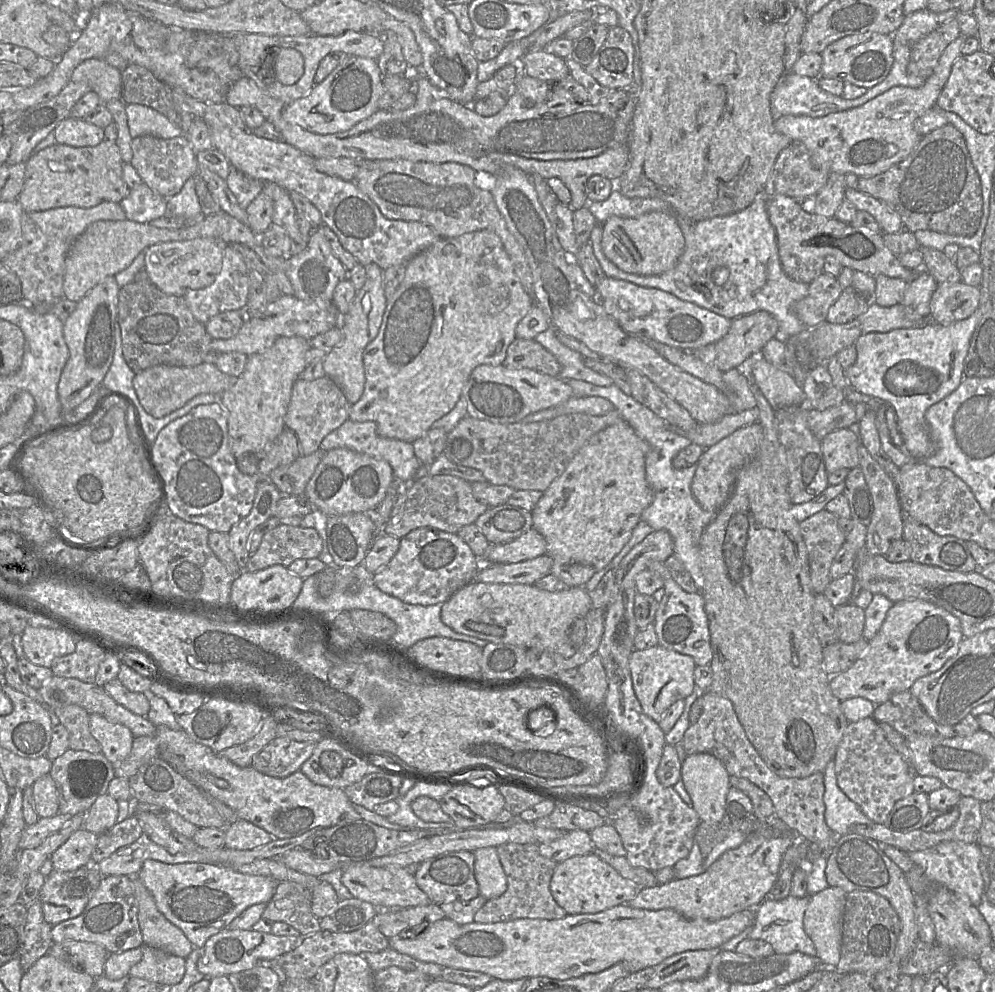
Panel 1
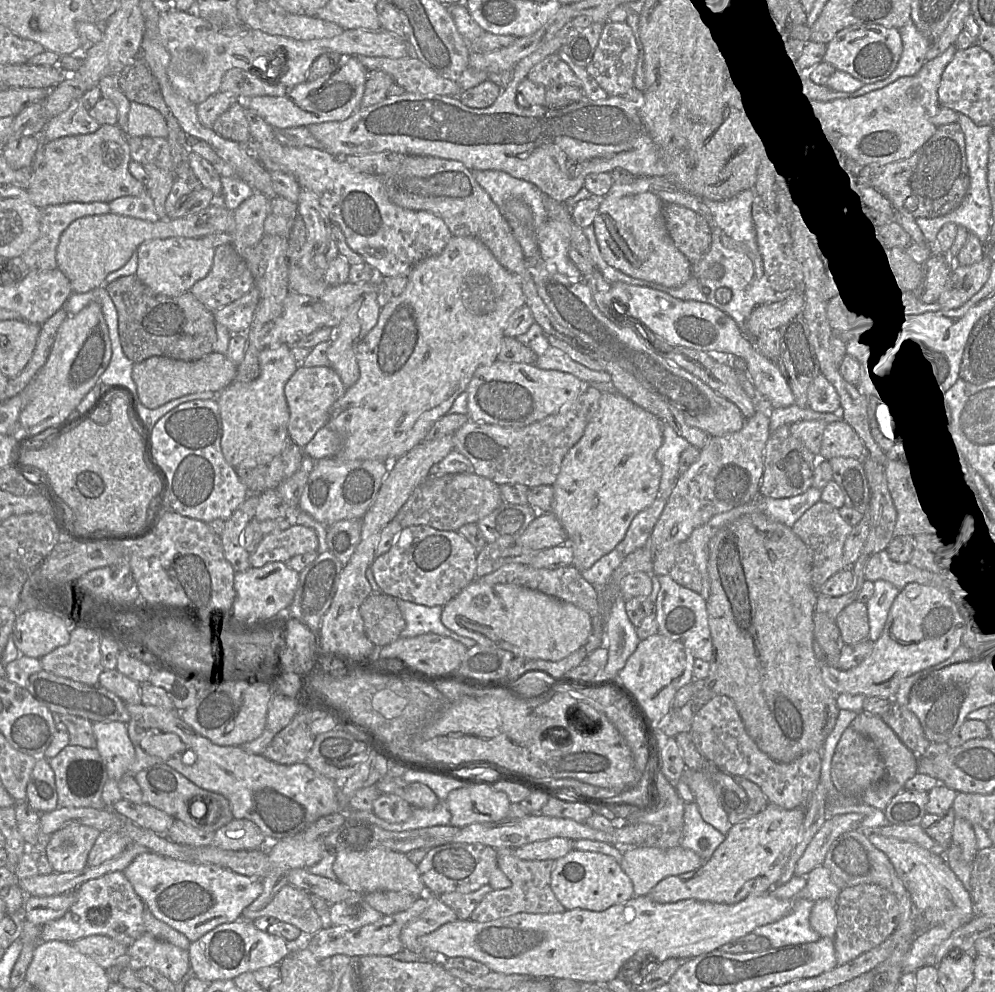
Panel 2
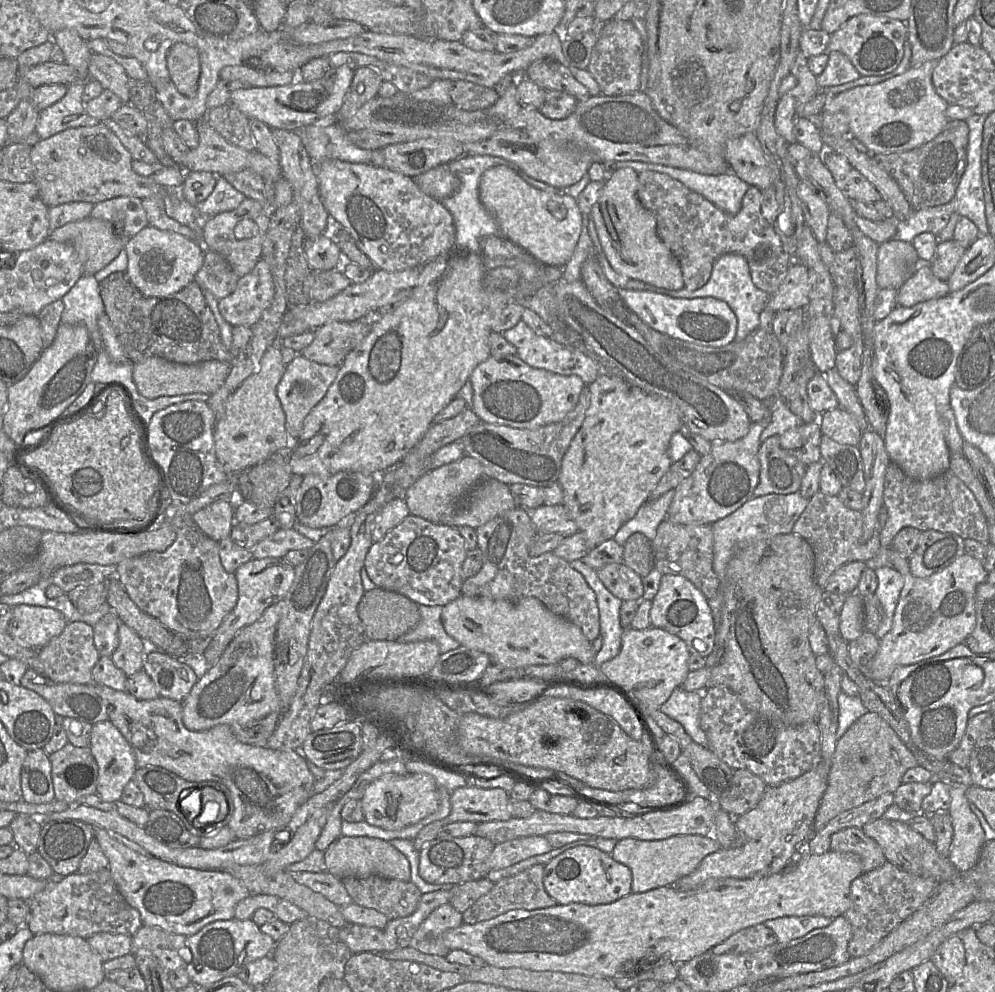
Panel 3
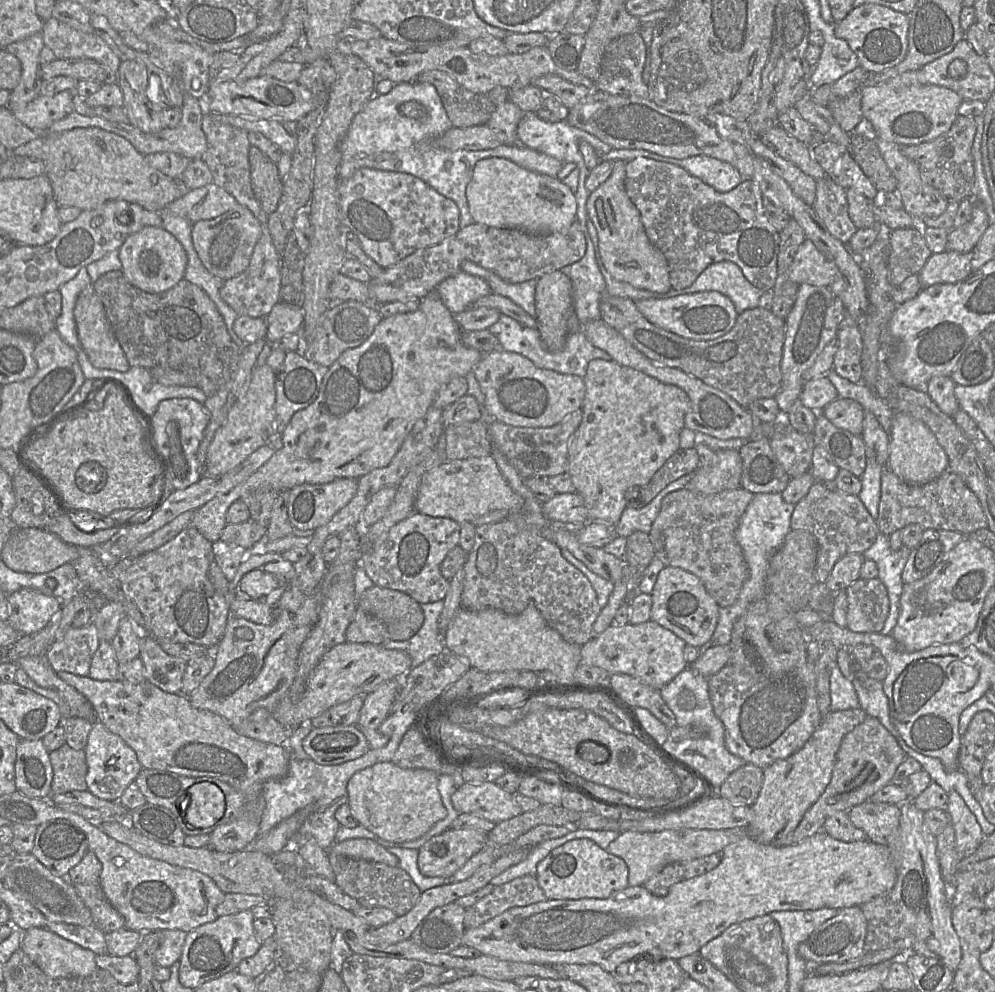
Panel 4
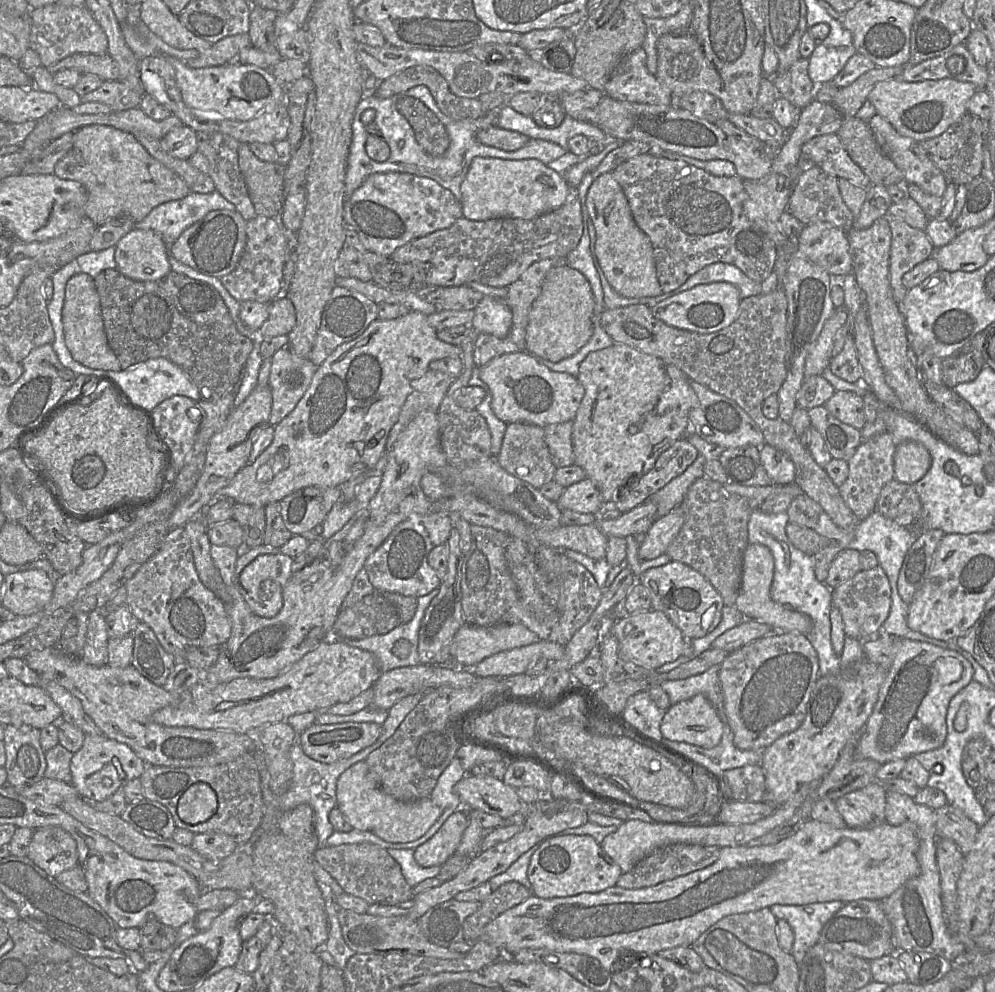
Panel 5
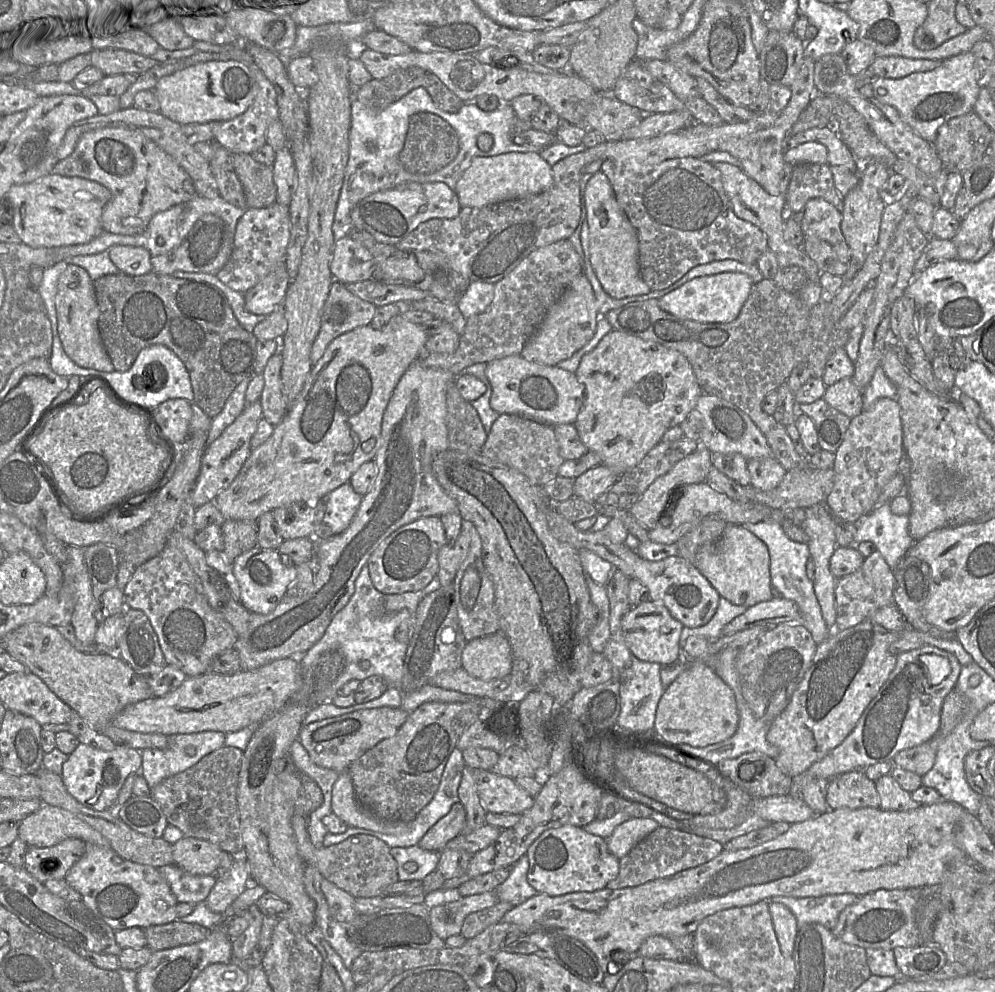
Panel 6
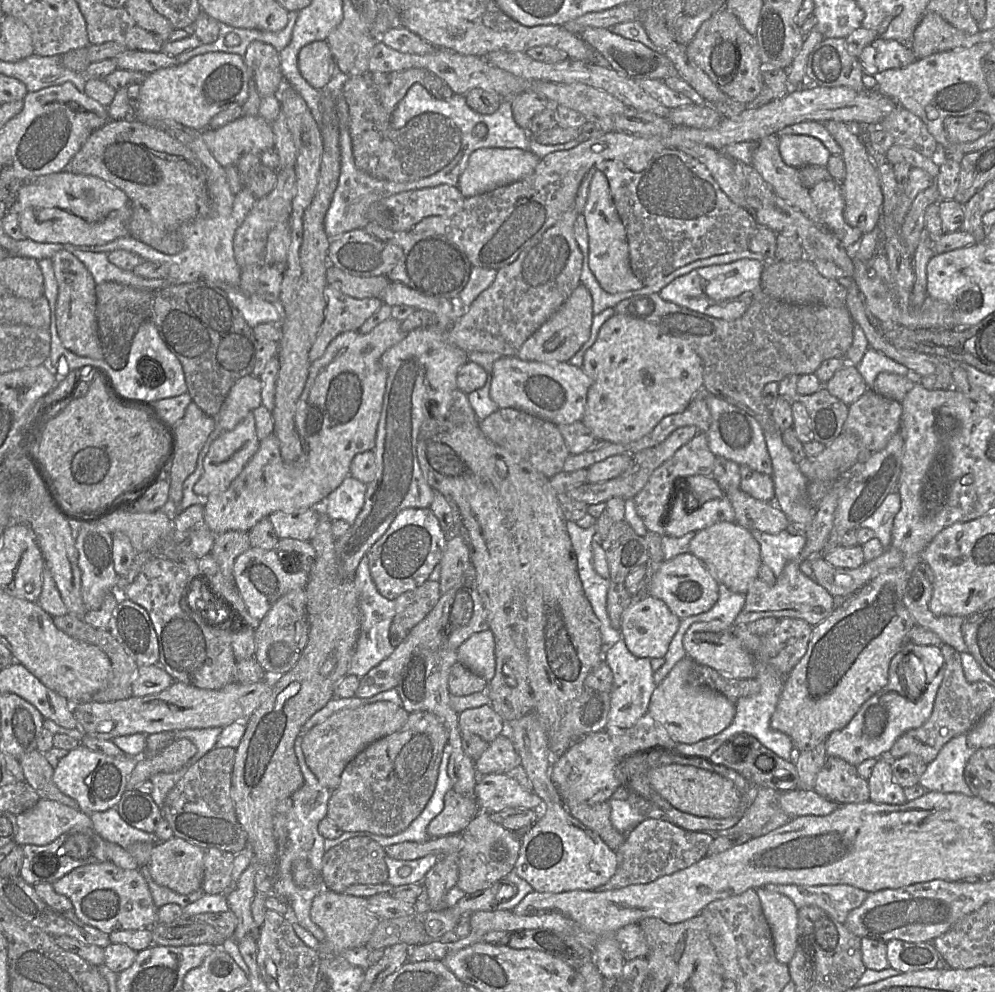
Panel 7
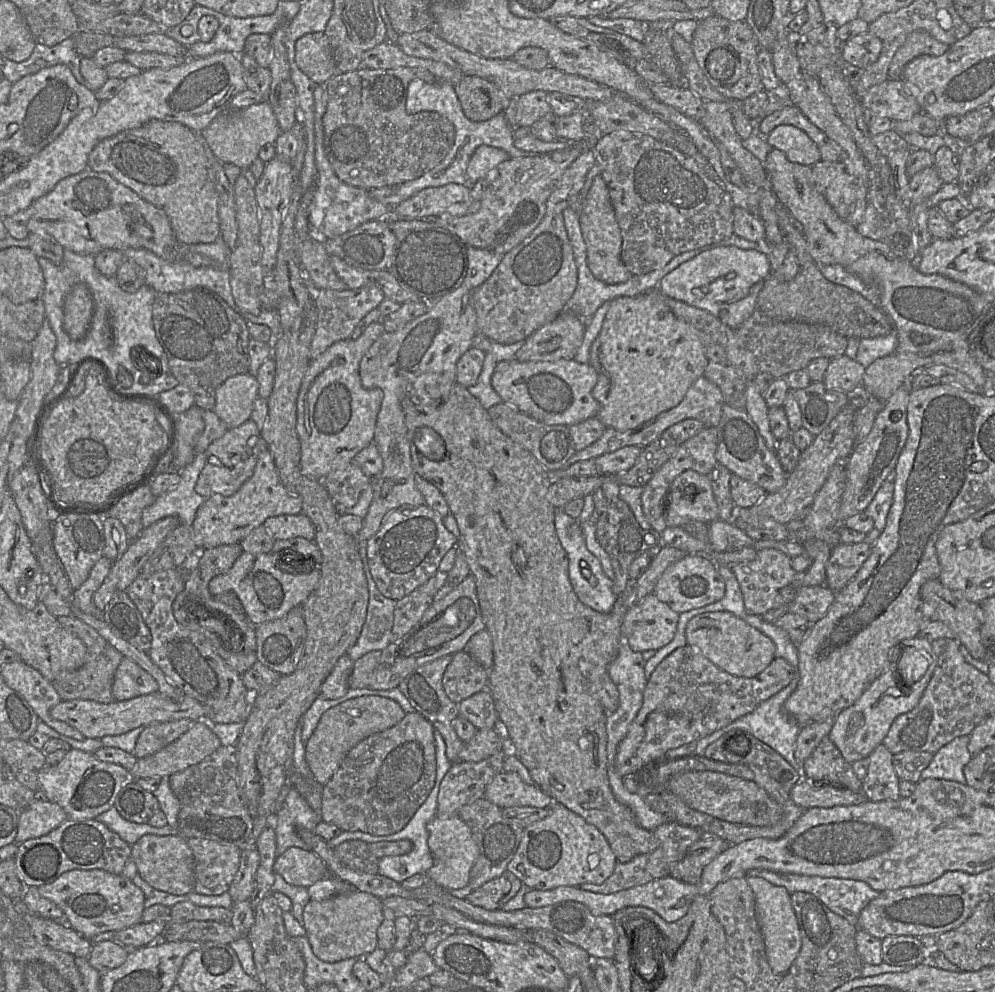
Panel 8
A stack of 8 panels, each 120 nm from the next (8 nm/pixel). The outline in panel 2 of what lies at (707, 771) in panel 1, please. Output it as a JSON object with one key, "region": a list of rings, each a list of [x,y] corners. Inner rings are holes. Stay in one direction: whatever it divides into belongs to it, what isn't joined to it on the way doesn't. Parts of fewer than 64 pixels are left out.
{"region":[[[686,768],[683,779],[694,795],[694,801],[698,805],[704,821],[726,835],[731,824],[719,802],[709,774],[705,770],[690,770]]]}

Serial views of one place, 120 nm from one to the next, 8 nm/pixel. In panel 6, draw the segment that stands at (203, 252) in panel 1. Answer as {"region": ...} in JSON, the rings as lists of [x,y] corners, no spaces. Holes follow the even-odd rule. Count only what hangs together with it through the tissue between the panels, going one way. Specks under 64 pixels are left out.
{"region":[[[114,245],[109,249],[111,261],[124,274],[139,276],[152,272],[152,255],[146,248]]]}

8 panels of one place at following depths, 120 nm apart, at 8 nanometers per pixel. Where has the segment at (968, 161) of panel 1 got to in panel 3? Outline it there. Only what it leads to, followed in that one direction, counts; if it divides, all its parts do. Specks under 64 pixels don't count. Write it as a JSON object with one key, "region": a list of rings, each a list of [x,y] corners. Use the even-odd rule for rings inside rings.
{"region":[[[951,120],[931,141],[908,151],[876,154],[874,160],[900,186],[913,211],[949,203],[967,166],[969,127],[965,120]]]}

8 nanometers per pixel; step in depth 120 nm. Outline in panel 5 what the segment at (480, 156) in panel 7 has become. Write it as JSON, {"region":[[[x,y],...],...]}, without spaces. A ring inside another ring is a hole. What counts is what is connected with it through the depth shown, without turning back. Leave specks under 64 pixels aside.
{"region":[[[475,157],[460,185],[460,203],[463,216],[473,221],[494,218],[533,219],[562,206],[569,187],[562,174],[537,159]]]}

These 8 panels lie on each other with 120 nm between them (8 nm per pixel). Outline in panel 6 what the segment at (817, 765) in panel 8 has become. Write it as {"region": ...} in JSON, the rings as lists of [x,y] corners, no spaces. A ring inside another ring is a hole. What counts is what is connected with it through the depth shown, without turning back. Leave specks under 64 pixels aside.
{"region":[[[863,770],[849,771],[832,778],[827,786],[826,802],[831,810],[840,808],[880,808],[880,798],[875,781],[867,778]]]}

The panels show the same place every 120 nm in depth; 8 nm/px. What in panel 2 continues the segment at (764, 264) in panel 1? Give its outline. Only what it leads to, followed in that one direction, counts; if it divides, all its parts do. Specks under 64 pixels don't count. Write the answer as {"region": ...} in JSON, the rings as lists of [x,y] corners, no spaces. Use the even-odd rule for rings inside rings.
{"region":[[[642,176],[635,178],[629,184],[619,184],[613,181],[607,195],[621,197],[650,191],[655,193],[664,204],[677,204],[693,210],[706,219],[711,229],[711,245],[704,256],[691,266],[691,276],[687,282],[680,287],[670,288],[633,278],[608,265],[600,252],[592,224],[583,229],[583,231],[587,237],[590,254],[596,269],[602,273],[603,277],[609,283],[623,282],[630,285],[650,287],[664,291],[672,297],[683,301],[699,301],[711,304],[733,318],[742,332],[743,325],[757,306],[783,300],[789,295],[790,292],[776,292],[773,290],[765,277],[763,261],[758,249],[756,231],[752,218],[752,202],[756,194],[753,188],[743,190],[727,200],[713,201],[683,190],[669,177]],[[721,287],[729,288],[732,292],[731,300],[725,304],[718,302],[715,297],[716,290]]]}

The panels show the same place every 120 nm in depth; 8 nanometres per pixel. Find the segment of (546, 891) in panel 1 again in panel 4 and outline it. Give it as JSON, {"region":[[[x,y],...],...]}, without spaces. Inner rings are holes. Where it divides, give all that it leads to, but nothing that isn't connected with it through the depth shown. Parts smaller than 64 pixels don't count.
{"region":[[[525,875],[505,884],[466,909],[464,929],[476,928],[512,907],[523,907],[548,900],[535,876]]]}

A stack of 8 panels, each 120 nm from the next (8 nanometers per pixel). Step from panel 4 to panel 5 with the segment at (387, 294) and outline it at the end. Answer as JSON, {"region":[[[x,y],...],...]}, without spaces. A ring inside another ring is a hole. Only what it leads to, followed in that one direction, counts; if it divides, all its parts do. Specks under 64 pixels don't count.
{"region":[[[569,187],[567,198],[562,206],[536,218],[494,218],[473,221],[462,216],[448,228],[411,240],[397,248],[390,257],[398,263],[423,264],[425,274],[423,284],[428,288],[460,286],[470,282],[491,287],[508,287],[535,262],[550,258],[566,259],[579,244],[582,234],[583,217],[577,188]]]}

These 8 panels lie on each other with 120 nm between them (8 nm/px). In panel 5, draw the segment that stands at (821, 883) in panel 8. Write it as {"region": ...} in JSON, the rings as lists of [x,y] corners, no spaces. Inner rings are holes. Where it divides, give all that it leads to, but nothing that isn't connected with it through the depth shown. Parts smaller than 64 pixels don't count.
{"region":[[[842,901],[806,905],[772,905],[770,910],[777,919],[783,919],[794,932],[791,950],[796,962],[802,963],[807,950],[818,943],[824,925],[845,905]]]}

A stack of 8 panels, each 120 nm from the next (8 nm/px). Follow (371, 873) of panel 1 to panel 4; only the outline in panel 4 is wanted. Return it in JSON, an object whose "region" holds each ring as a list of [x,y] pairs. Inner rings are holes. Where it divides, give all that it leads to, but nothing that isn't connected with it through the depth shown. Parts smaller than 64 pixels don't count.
{"region":[[[365,838],[349,839],[339,843],[333,843],[328,849],[328,852],[351,858],[379,862],[392,867],[399,866],[399,859],[395,855],[391,854],[385,847],[375,841]]]}

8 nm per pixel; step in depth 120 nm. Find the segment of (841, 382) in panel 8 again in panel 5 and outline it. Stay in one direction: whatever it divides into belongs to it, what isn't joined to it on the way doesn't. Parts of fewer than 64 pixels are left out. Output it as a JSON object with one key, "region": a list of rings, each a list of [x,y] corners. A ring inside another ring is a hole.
{"region":[[[836,390],[825,407],[835,418],[860,431],[867,423],[863,397],[852,391]]]}

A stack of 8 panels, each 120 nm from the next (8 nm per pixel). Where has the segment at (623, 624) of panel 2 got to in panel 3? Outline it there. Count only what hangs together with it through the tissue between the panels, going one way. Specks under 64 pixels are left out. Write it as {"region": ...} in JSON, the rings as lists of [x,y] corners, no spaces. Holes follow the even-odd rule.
{"region":[[[581,559],[573,560],[569,564],[583,575],[596,595],[602,647],[596,654],[594,665],[599,668],[604,662],[613,659],[620,652],[624,631],[620,623],[620,608],[624,601],[614,596],[599,579],[597,572]]]}

